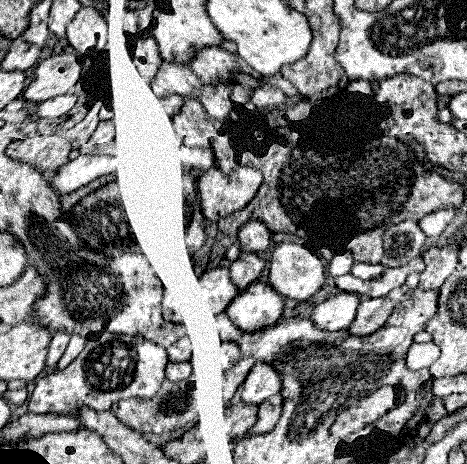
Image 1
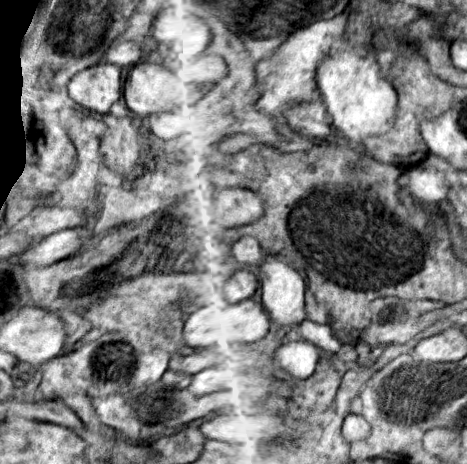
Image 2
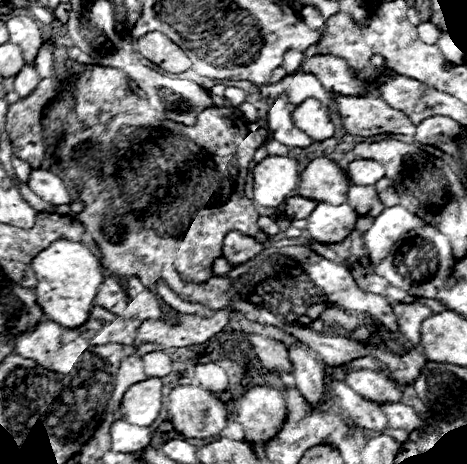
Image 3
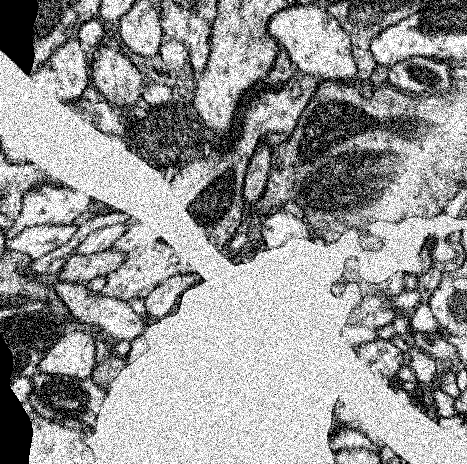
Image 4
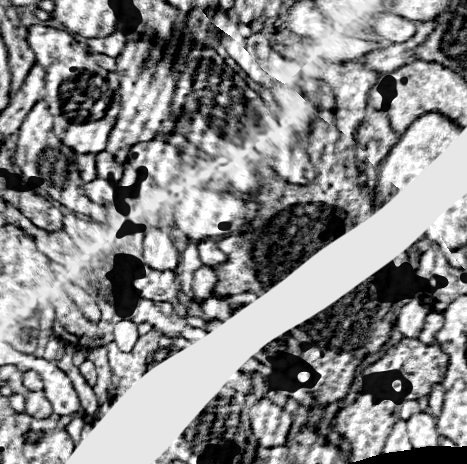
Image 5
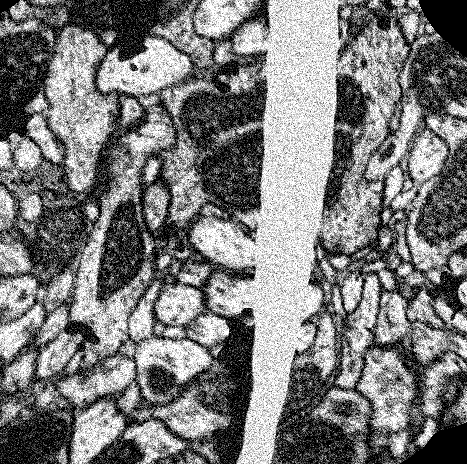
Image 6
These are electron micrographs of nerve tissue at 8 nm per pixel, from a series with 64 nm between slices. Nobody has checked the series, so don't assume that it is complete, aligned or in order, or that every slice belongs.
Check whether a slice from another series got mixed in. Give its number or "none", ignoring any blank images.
none

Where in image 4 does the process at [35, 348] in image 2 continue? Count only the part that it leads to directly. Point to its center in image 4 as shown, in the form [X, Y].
[74, 355]

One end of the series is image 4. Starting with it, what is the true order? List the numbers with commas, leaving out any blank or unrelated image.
4, 6, 3, 2, 5, 1

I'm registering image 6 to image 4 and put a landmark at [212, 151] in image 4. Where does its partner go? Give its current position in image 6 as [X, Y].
[99, 221]

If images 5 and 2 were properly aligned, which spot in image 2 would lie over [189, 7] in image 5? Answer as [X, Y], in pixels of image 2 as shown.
[75, 241]

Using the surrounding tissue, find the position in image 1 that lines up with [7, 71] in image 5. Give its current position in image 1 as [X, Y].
[67, 437]

